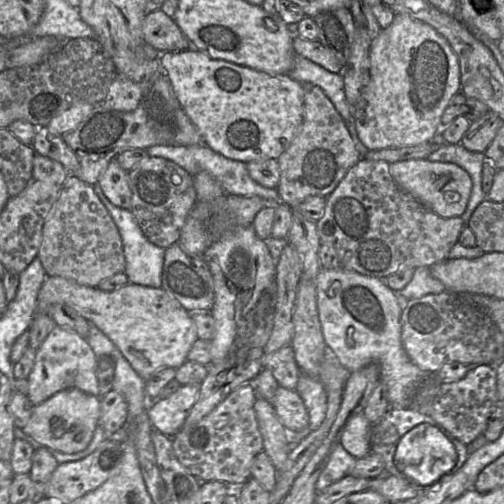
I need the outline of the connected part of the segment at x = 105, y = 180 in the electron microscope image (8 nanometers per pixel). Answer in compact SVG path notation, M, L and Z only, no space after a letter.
M116 158L109 161L98 182L111 203L131 210L132 192L128 182L128 171L119 165Z

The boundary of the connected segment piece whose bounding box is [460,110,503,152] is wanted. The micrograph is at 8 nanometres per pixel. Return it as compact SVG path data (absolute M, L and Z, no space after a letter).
M488 110L484 116L470 123L460 144L469 151L485 152L502 123L497 113Z

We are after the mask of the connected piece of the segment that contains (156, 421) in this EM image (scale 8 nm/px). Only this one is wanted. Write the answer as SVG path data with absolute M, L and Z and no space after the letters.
M181 385L173 394L149 403L147 414L154 430L173 437L184 426L185 419L195 404L199 385Z

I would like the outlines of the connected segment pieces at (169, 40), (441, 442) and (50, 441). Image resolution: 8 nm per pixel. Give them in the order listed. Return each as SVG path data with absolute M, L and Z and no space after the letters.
M162 9L146 14L142 25L143 40L161 52L189 50L190 41L184 36L172 17Z
M422 423L402 436L396 447L394 459L398 468L405 474L408 473L407 470L413 472L434 472L427 471L427 469L433 467L436 454L441 454L441 464L437 468L437 470L441 470L447 467L450 461L454 460L454 446L441 429L427 423Z
M67 388L34 406L30 420L22 431L49 450L67 454L77 453L89 445L95 429L100 424L100 406L100 397L78 388Z

